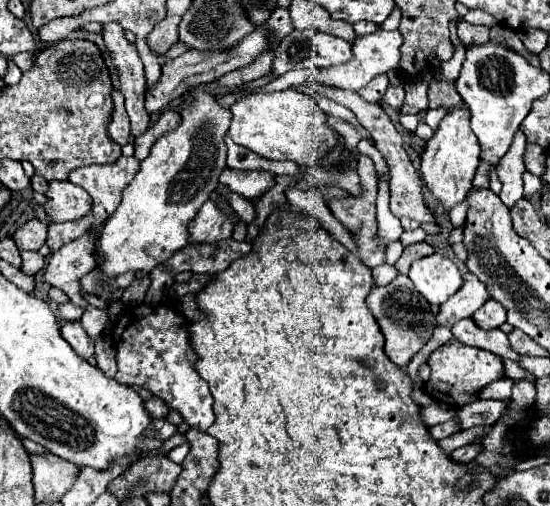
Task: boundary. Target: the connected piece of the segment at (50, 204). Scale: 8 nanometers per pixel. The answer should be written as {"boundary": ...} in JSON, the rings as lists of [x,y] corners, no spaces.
{"boundary":[[[48,181],[44,211],[52,221],[74,221],[90,209],[90,199],[84,189],[70,181]]]}

